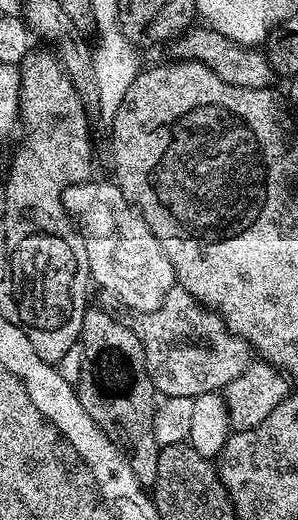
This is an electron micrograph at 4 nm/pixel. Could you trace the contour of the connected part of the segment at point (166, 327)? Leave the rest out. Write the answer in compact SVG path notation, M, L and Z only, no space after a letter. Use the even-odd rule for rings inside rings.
M174 287L159 308L150 313L139 314L133 309L124 307L118 310L115 313L116 320L121 321L123 327L127 327L132 333L136 333L143 343L145 370L153 381L154 390L161 392L162 389L162 394L195 398L204 393L224 390L225 386L231 383L231 379L243 375L243 371L251 360L249 344L243 338L235 336L223 323L218 313L198 303L186 289Z

